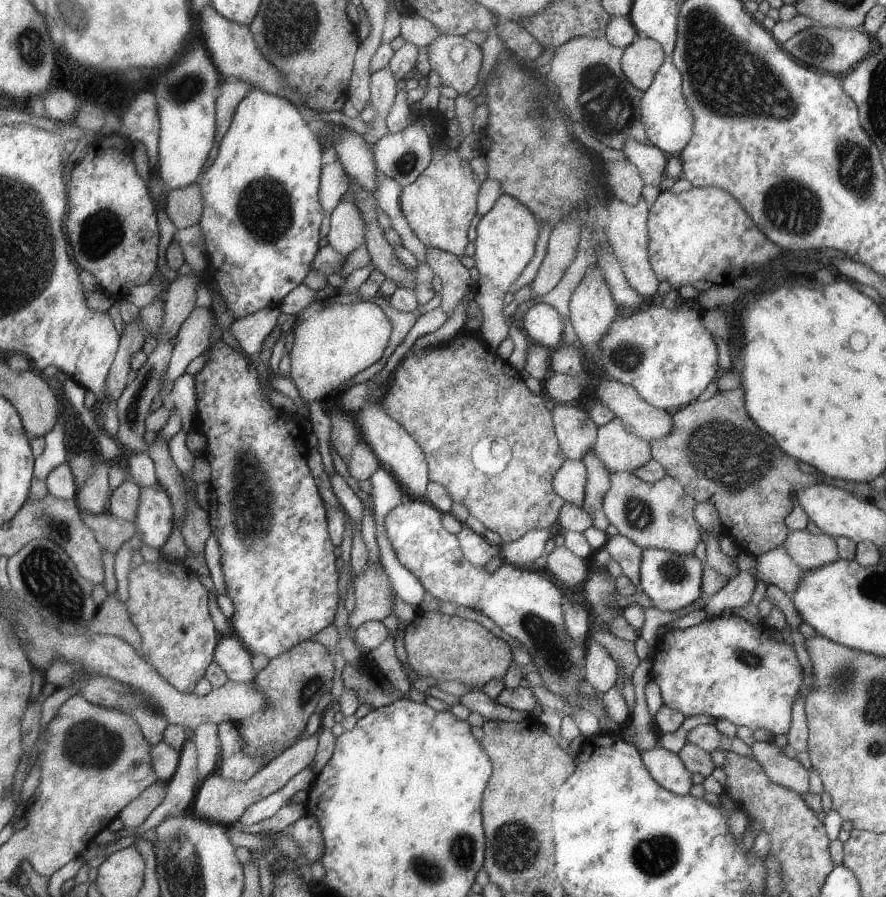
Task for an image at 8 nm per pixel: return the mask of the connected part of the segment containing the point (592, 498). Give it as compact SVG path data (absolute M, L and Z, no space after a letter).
M589 449L580 461L586 468L586 481L584 484L584 499L582 509L591 517L593 528L604 531L608 520L602 509L602 500L605 491L609 488L609 473L603 461Z

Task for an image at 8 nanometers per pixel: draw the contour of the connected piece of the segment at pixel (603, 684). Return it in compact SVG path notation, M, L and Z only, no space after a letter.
M586 641L585 681L591 691L601 696L610 690L617 680L617 668L613 658L609 658L606 648L593 641Z

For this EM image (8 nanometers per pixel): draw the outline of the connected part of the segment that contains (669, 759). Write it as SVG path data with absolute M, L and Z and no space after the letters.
M655 744L653 748L641 752L641 757L650 775L664 789L681 796L690 792L693 785L691 773L685 768L677 753Z

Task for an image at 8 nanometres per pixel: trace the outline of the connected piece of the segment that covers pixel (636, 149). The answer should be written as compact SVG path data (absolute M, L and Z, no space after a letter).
M627 138L623 143L622 152L625 158L637 167L639 176L644 184L659 186L667 156L656 146L644 145L633 138Z

